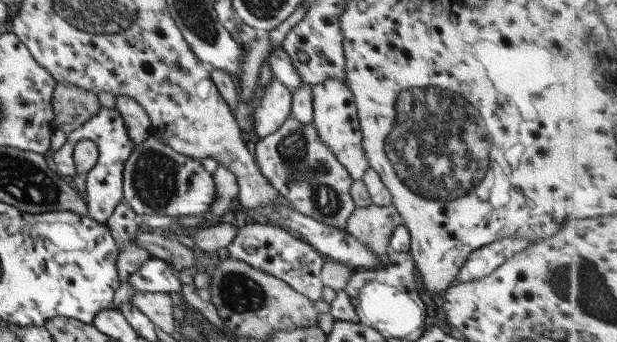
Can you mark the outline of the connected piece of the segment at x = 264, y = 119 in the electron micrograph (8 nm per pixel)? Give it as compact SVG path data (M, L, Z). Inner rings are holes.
M273 76L270 85L264 89L260 103L254 107L252 113L254 124L251 135L254 134L258 139L261 139L270 133L274 133L292 114L292 101L293 94L290 89L284 87Z

